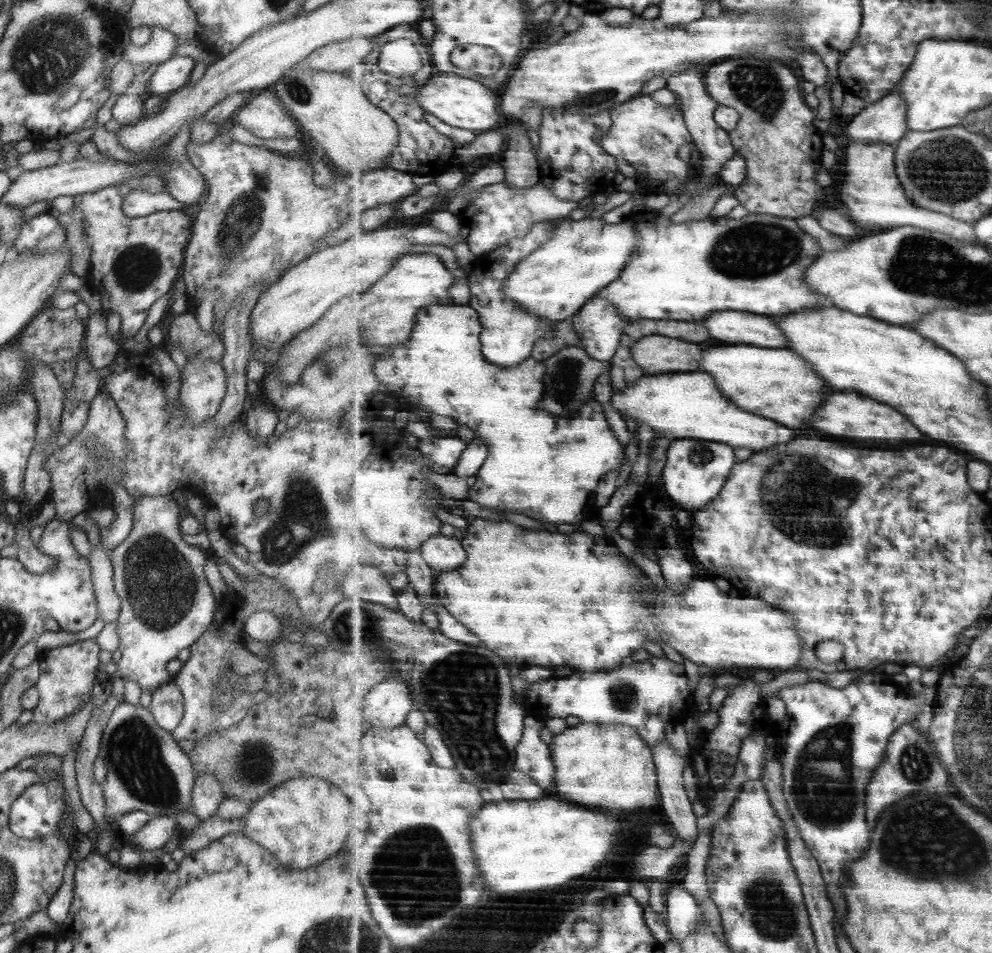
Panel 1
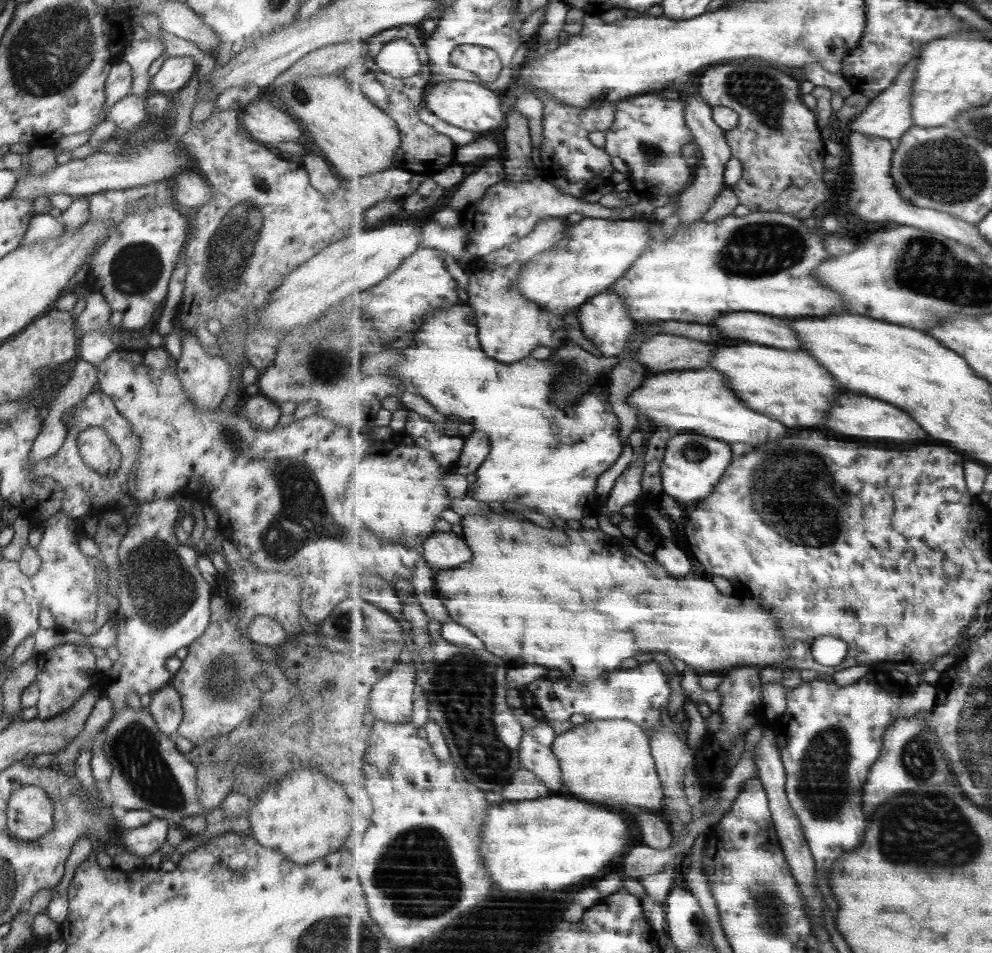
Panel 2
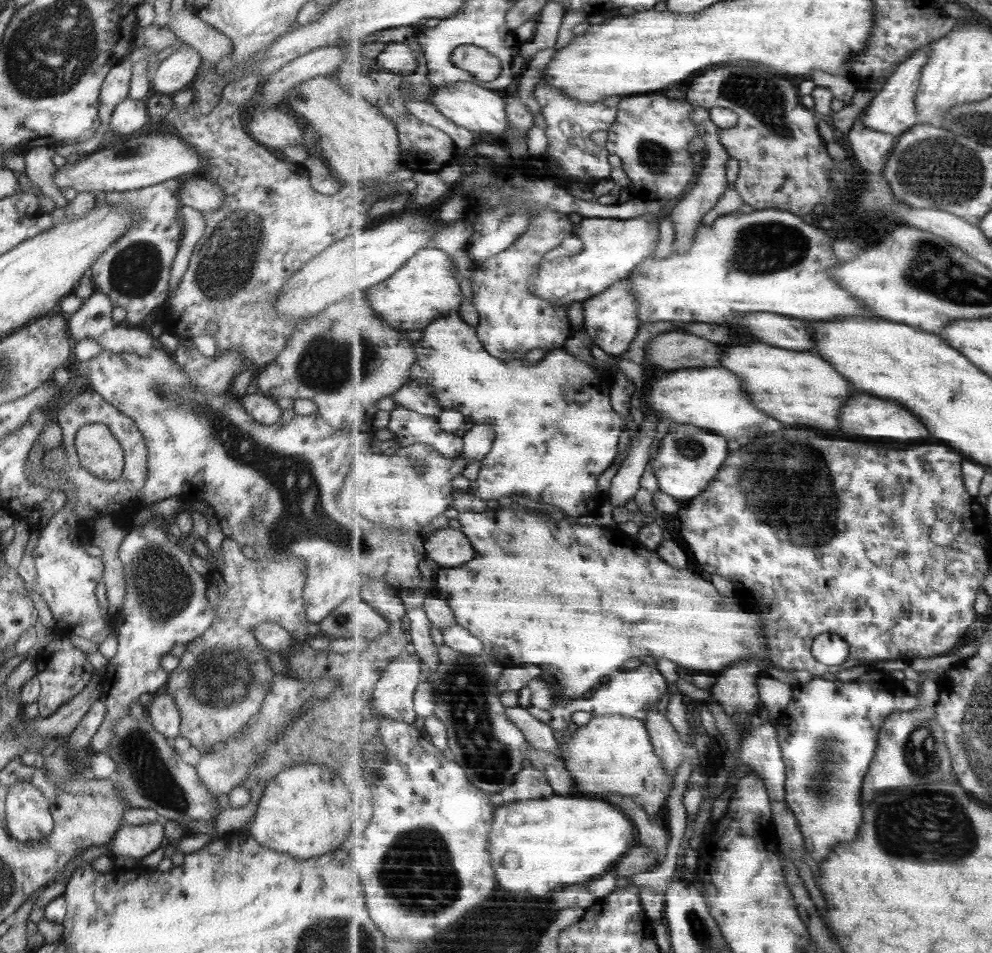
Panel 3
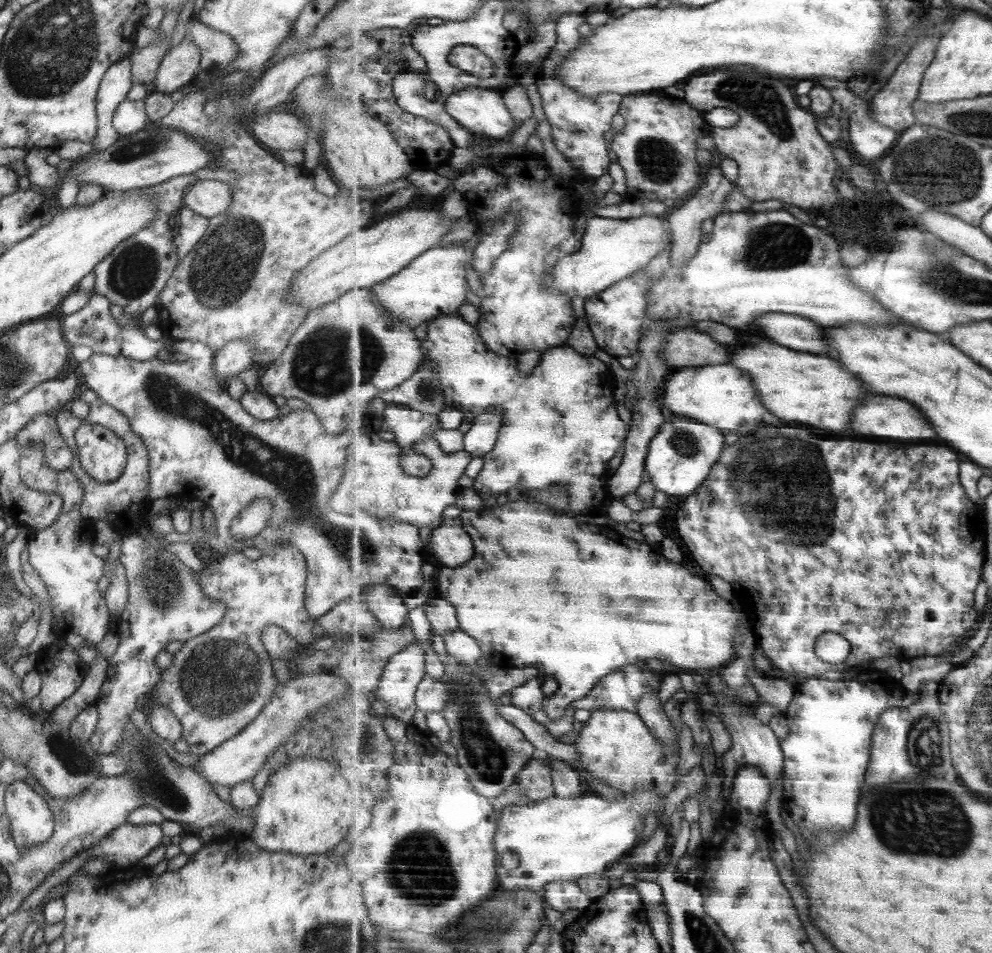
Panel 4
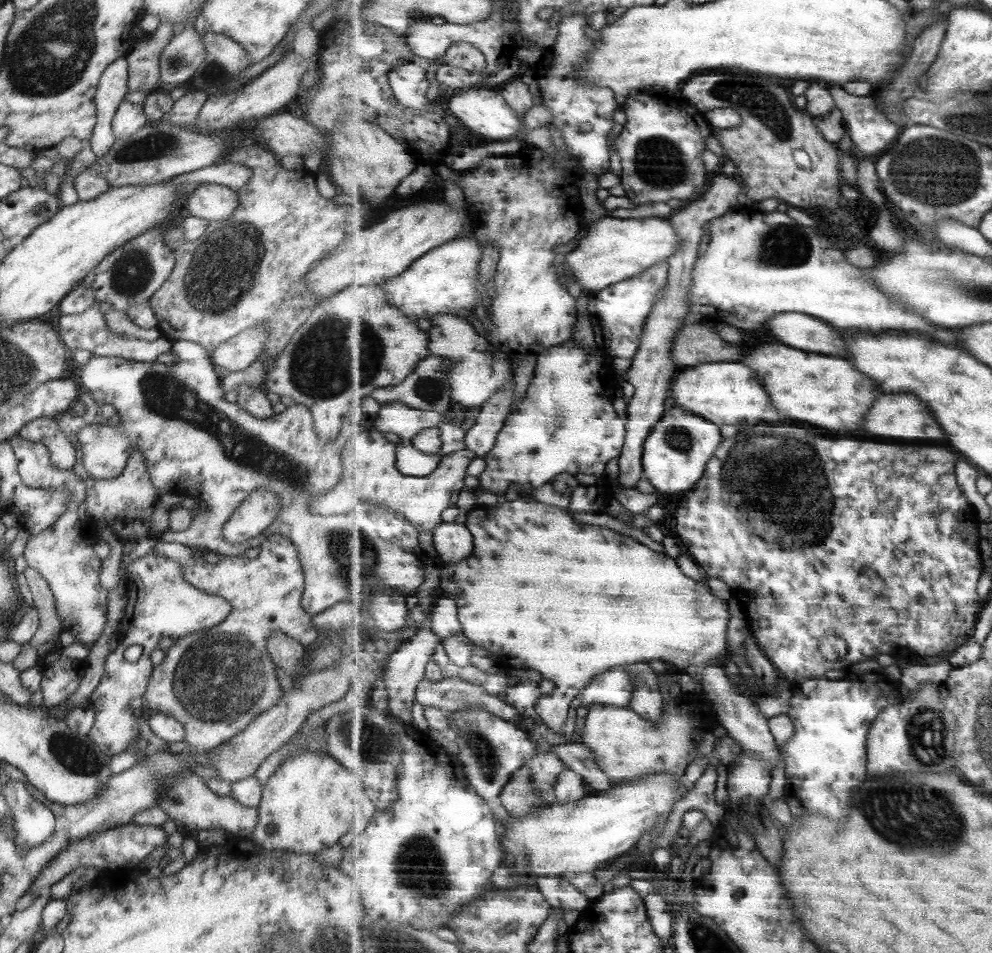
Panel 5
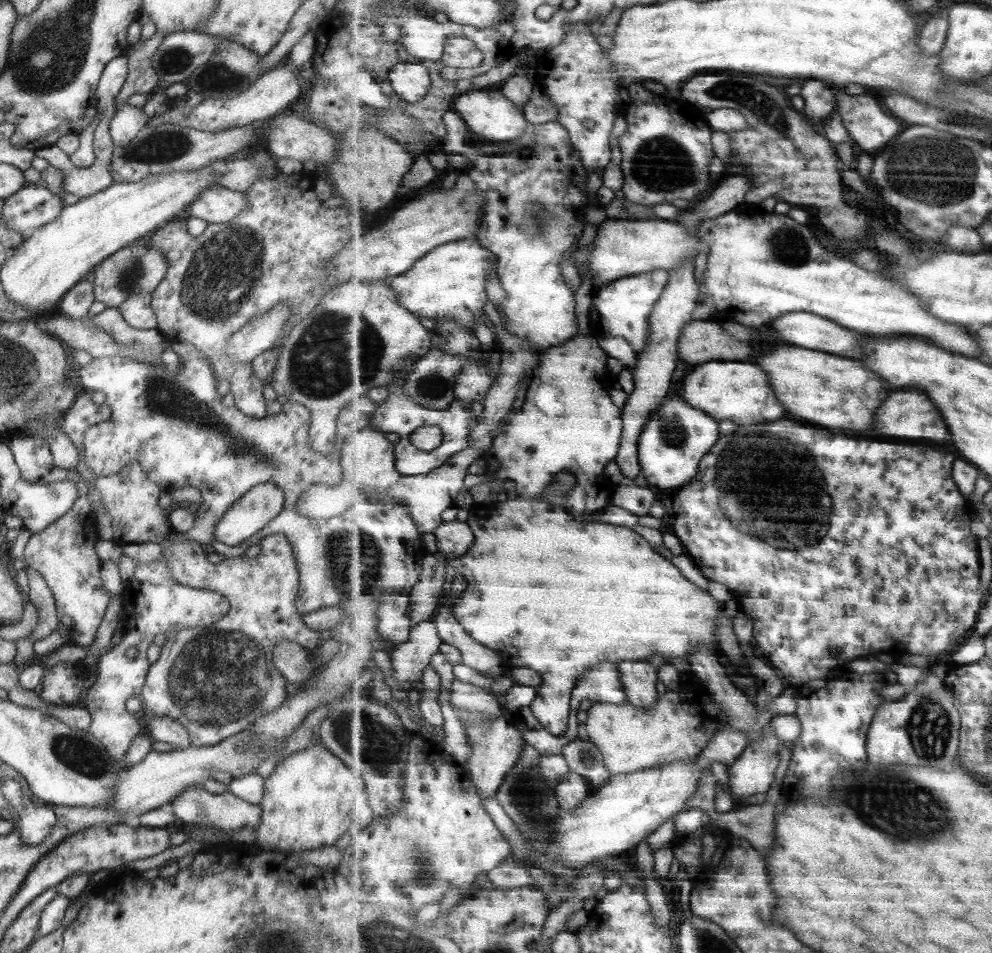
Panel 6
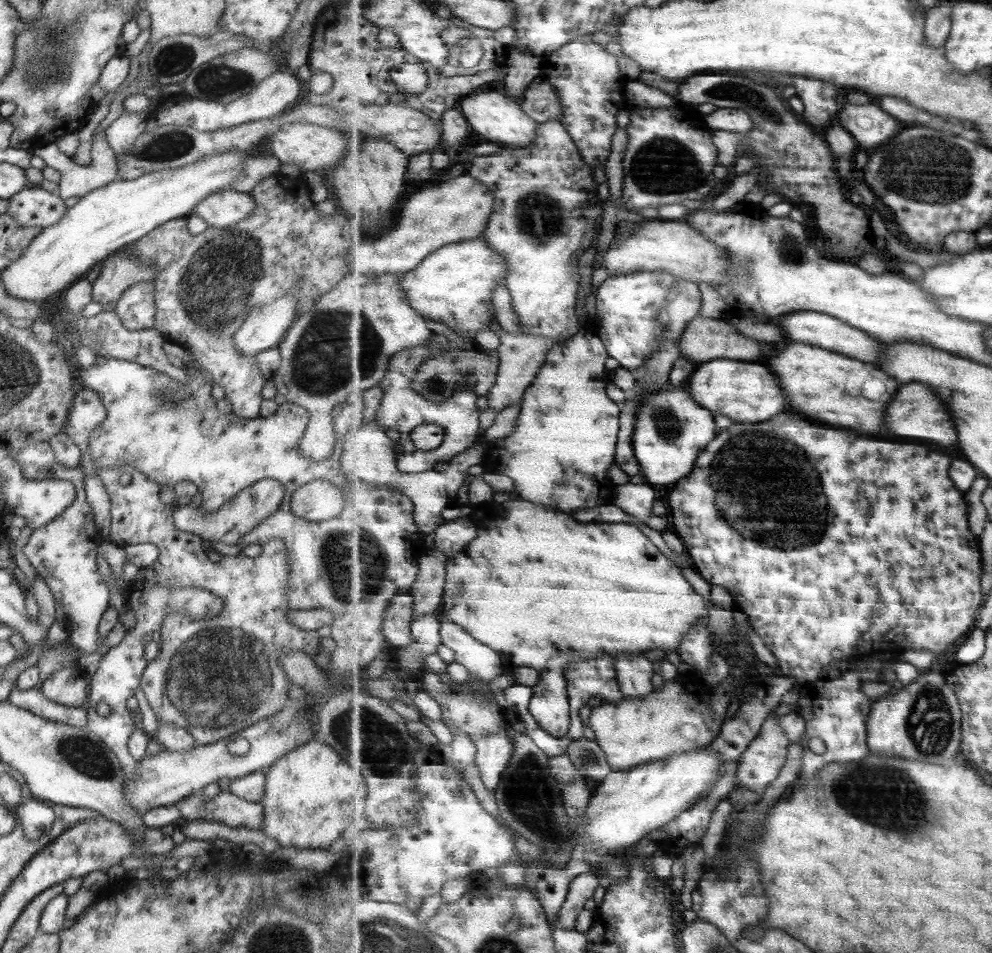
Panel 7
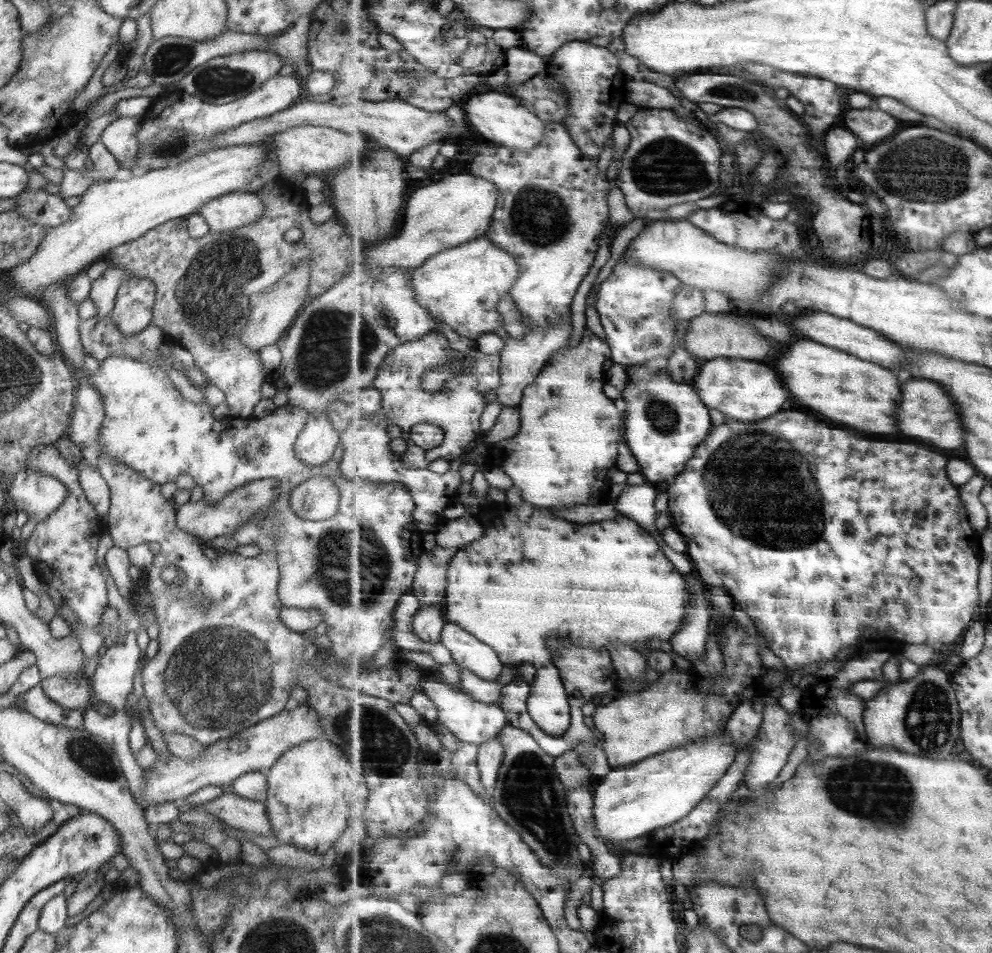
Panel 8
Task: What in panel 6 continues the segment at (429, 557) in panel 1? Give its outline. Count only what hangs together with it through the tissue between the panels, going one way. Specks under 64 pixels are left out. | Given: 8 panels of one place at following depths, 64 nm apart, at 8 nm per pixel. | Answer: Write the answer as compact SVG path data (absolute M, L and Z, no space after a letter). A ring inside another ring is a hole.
M456 519L444 522L432 534L437 552L446 560L465 556L467 552L470 552L476 537L467 521Z

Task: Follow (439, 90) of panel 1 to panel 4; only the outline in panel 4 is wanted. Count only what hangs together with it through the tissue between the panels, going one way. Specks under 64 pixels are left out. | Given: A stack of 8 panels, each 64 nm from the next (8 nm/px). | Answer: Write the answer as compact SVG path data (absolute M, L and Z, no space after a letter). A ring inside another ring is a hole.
M469 86L447 97L442 96L441 102L445 111L473 134L494 140L517 130L504 96L497 91Z

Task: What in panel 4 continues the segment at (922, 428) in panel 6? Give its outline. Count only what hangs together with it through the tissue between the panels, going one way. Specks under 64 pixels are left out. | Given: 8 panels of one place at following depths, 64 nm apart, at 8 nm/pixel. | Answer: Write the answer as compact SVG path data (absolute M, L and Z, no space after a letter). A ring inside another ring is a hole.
M867 396L863 404L855 410L851 418L851 428L863 436L877 436L877 438L891 438L891 440L927 440L935 438L935 430L931 428L929 420L907 400L889 398L889 396Z

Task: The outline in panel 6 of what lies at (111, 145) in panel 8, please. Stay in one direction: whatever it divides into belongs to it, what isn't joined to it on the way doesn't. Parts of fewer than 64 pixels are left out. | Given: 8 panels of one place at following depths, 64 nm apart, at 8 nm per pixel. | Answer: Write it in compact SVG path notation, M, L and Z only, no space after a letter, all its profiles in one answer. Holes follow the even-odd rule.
M127 102L116 108L108 128L113 147L128 144L148 120L143 110L130 106Z

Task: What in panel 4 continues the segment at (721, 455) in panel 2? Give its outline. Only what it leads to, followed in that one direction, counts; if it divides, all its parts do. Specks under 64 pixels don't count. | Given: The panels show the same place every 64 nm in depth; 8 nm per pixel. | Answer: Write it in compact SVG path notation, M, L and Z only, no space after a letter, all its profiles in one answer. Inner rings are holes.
M672 415L665 422L657 436L651 440L649 456L645 462L645 468L656 493L653 496L653 504L664 509L667 506L667 495L681 498L691 496L706 482L712 468L718 463L725 446L723 431L715 426L703 424L699 420L691 420L687 416ZM687 420L687 422L685 422Z

